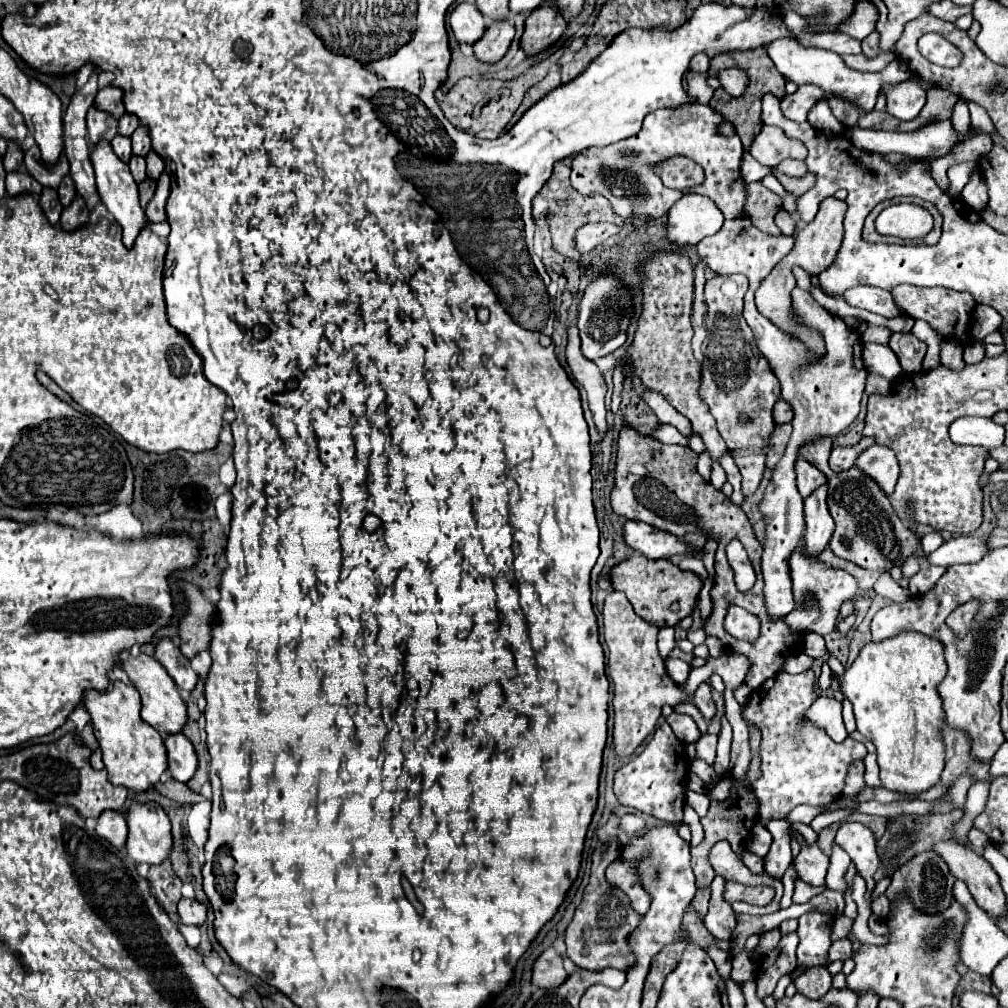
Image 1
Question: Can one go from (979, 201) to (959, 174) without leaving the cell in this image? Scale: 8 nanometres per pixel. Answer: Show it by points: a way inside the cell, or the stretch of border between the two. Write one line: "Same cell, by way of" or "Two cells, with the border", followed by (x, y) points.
Two cells, with the border (960, 199), (964, 187), (970, 181), (970, 174), (976, 163)

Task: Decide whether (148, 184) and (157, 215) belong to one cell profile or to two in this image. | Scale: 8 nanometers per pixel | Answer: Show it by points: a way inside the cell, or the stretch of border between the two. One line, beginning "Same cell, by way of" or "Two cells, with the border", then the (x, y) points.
Two cells, with the border (144, 208), (147, 208), (149, 201), (151, 201), (153, 195), (155, 194), (156, 180)

